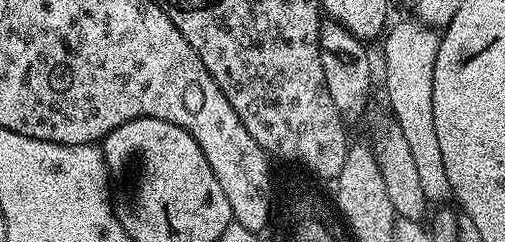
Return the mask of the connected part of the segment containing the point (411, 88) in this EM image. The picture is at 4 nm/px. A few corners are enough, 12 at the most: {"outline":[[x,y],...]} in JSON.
{"outline":[[419,20],[383,35],[384,90],[422,183],[450,180],[434,132],[441,31]]}

